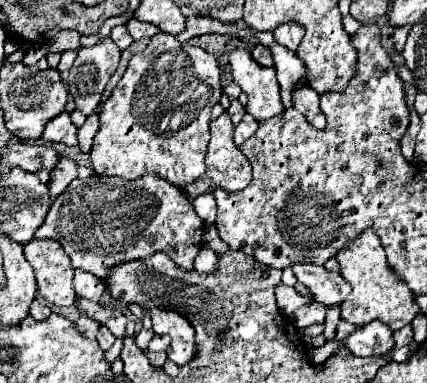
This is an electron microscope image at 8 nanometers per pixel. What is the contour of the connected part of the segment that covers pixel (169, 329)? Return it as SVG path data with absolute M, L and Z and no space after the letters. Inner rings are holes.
M154 308L150 310L150 318L154 324L154 332L156 334L168 334L172 338L170 348L166 350L168 360L172 360L176 366L186 366L192 358L196 358L196 342L194 342L194 328L192 324L172 312L172 310L164 310L164 308Z

